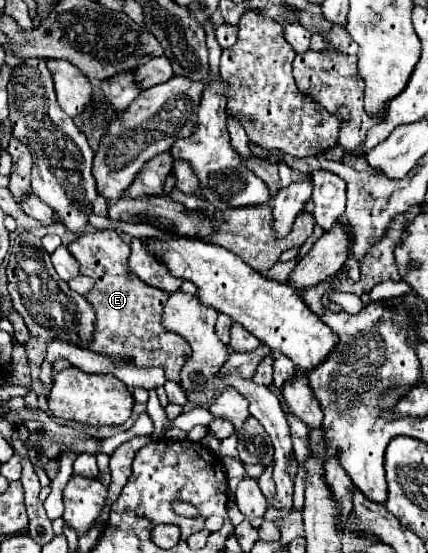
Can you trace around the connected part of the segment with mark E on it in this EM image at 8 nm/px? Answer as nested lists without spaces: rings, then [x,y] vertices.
[[[107,229],[85,233],[67,249],[79,261],[81,275],[95,279],[93,291],[85,295],[97,313],[95,341],[89,345],[89,349],[115,359],[129,359],[137,367],[161,367],[165,369],[167,379],[179,383],[179,371],[191,357],[191,347],[187,339],[161,327],[161,315],[169,293],[149,287],[147,283],[141,283],[141,279],[133,279],[133,273],[129,271],[131,247],[119,237],[117,231]]]

